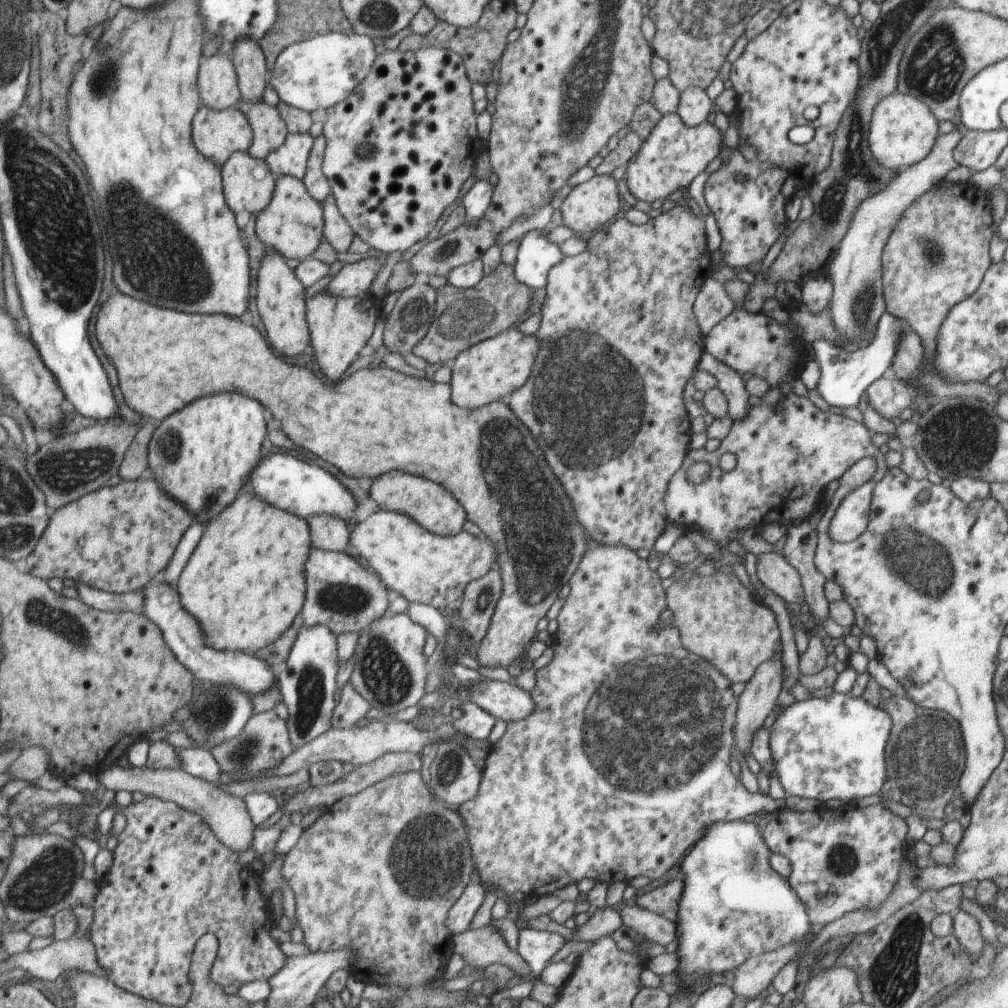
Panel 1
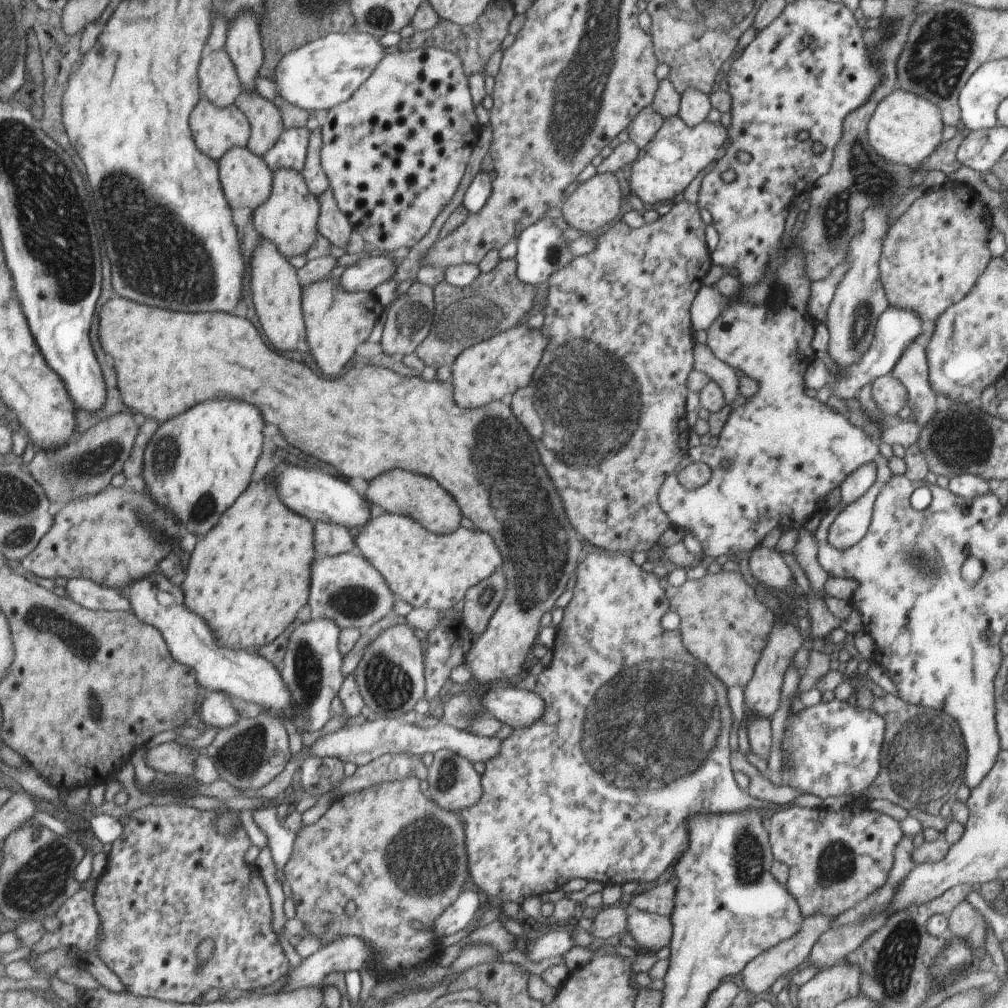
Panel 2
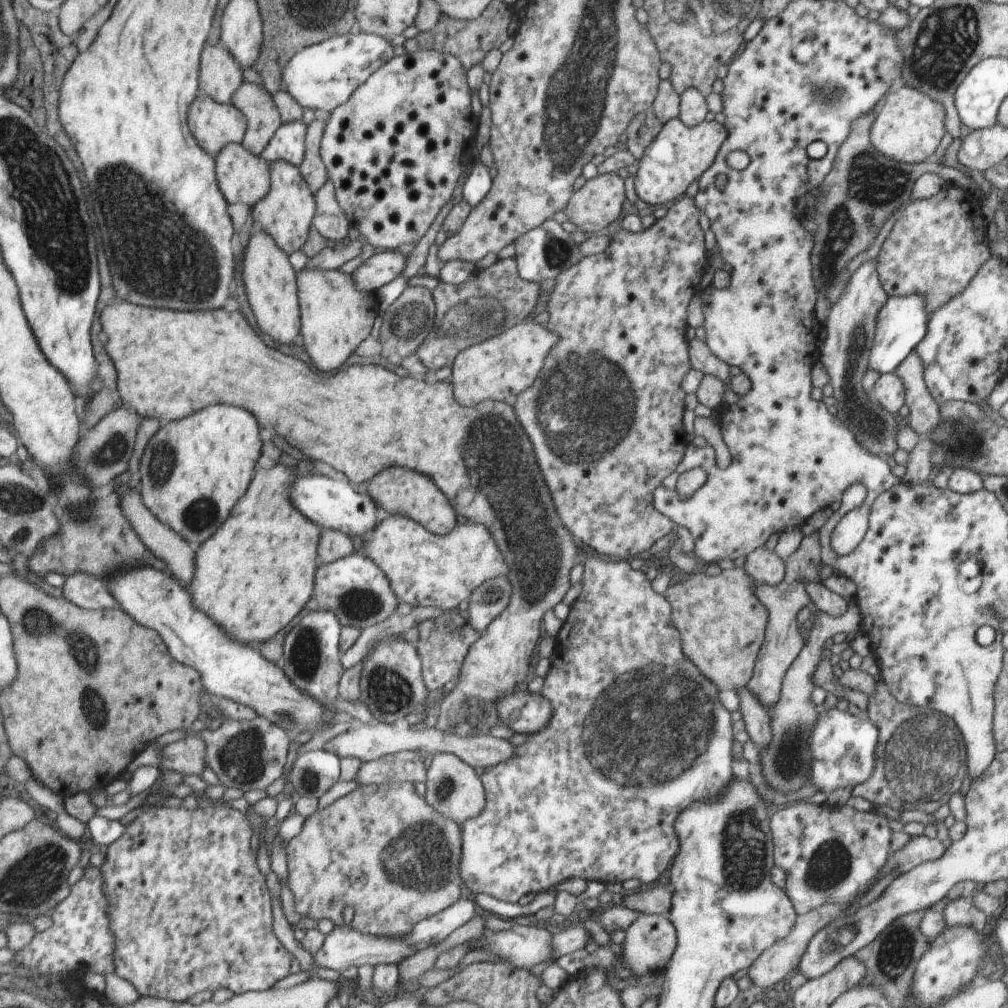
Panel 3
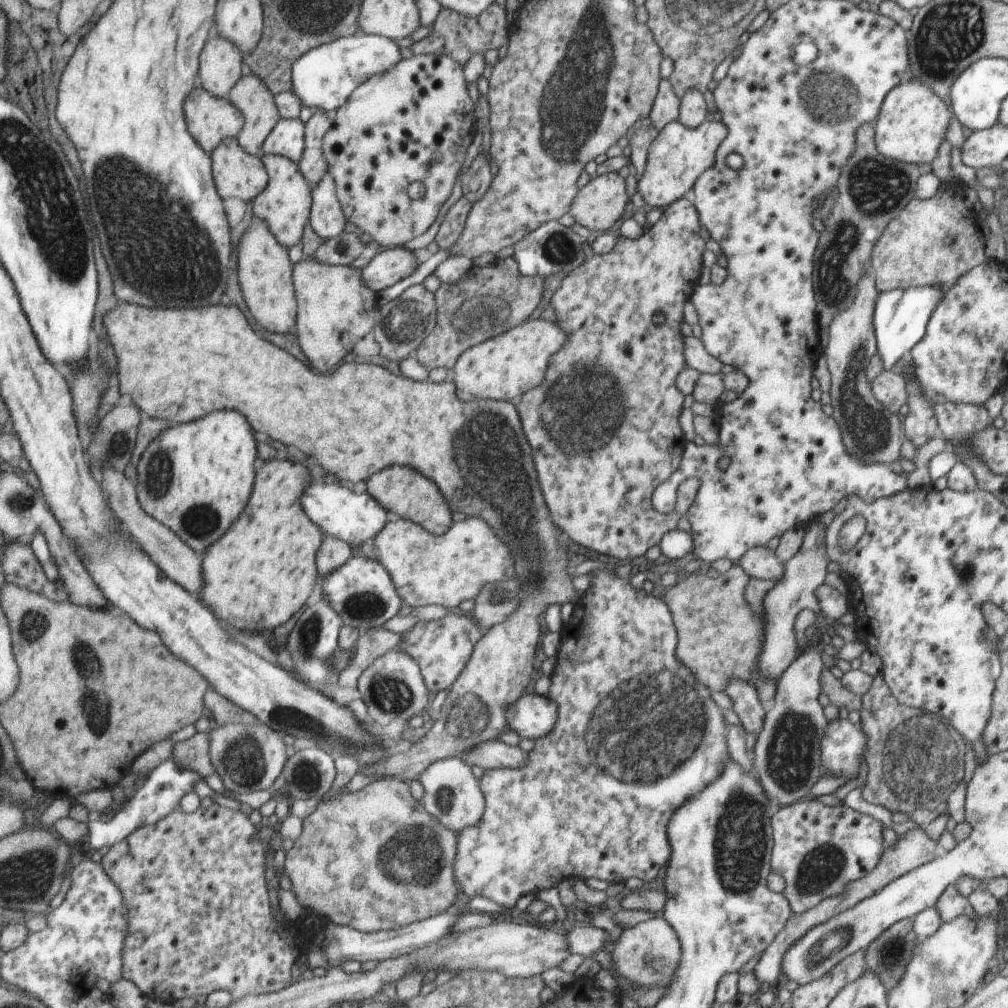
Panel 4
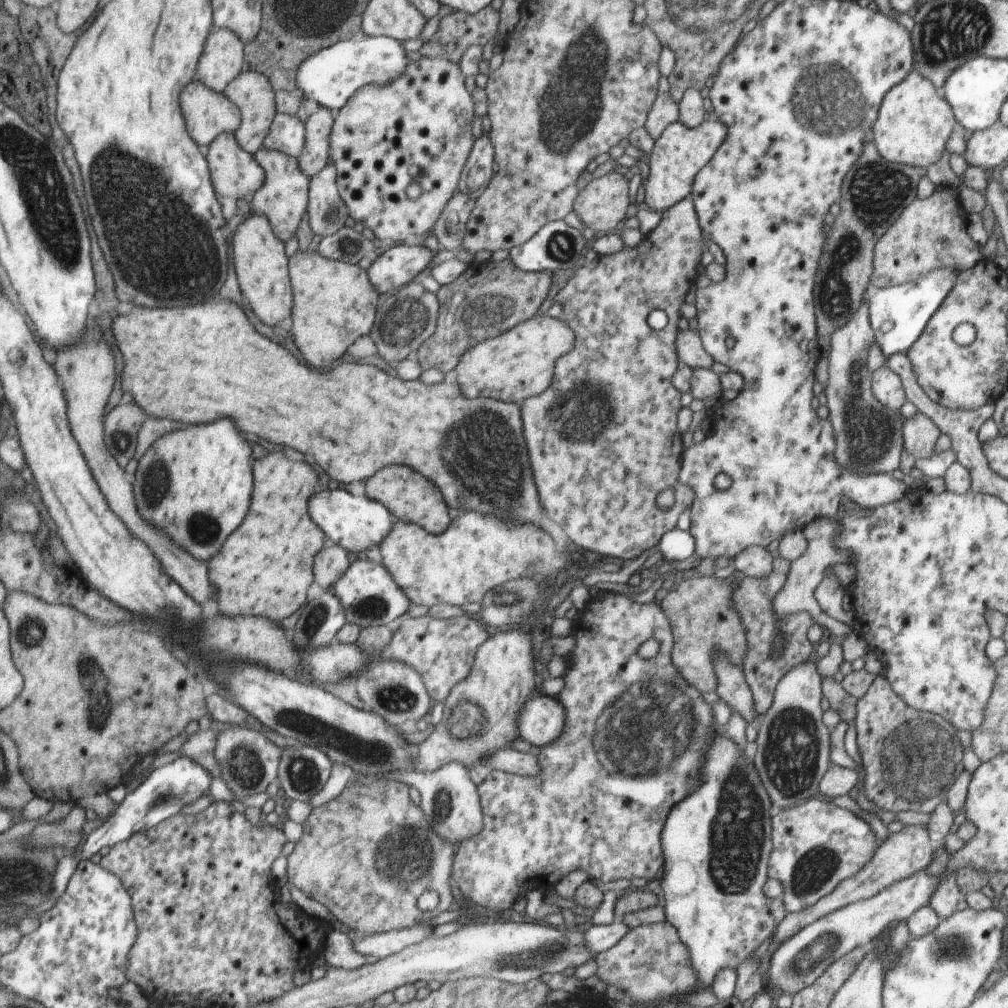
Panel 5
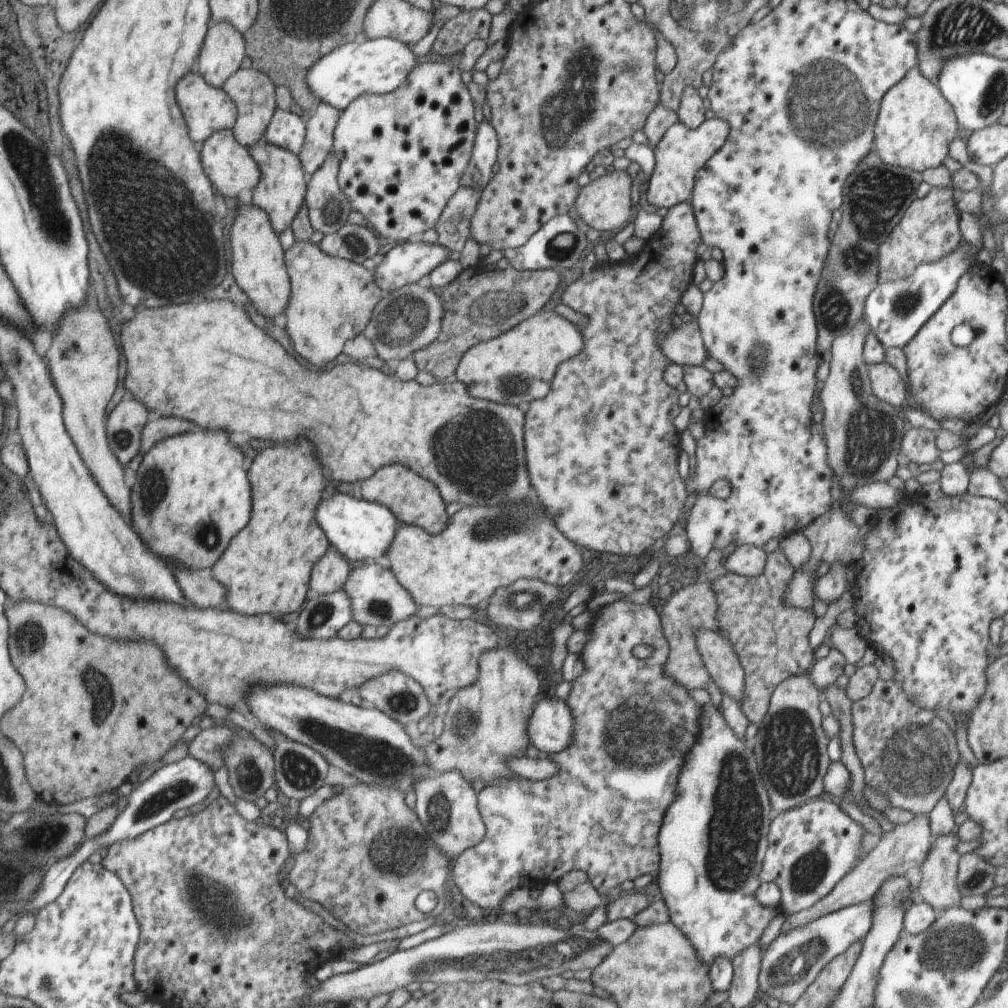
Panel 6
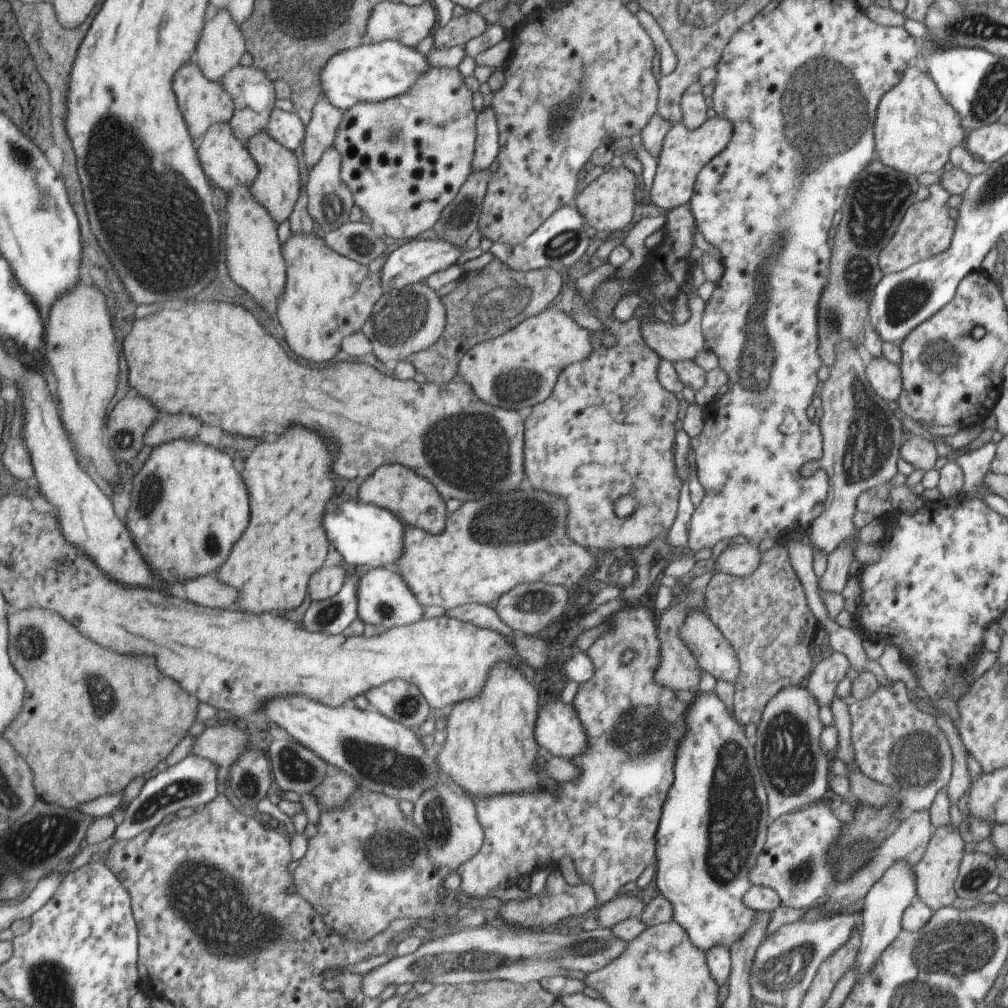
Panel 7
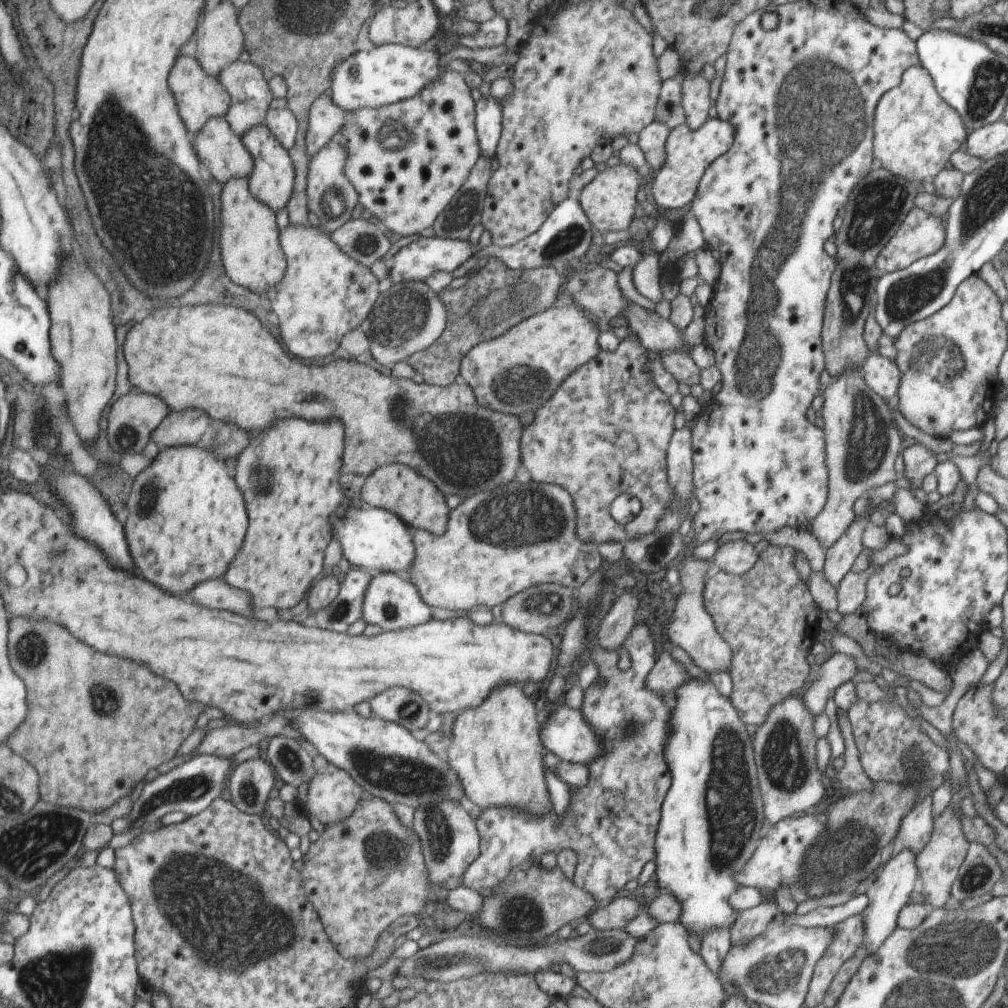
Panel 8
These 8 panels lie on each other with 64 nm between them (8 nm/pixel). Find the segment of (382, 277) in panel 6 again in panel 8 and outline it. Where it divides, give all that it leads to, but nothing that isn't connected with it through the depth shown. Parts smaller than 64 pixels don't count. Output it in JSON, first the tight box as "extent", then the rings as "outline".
{"extent":[389,237,483,284],"outline":[[[420,237],[408,246],[404,246],[390,264],[389,277],[392,284],[402,282],[424,281],[432,272],[451,272],[462,266],[470,258],[478,257],[483,249],[479,244],[471,245],[469,240],[443,239],[440,237]]]}

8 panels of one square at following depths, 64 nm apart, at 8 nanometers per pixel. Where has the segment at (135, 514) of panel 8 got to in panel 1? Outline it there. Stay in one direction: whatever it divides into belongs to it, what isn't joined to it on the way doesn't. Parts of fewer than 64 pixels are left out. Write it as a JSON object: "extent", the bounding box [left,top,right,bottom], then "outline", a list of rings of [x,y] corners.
{"extent":[151,392,268,523],"outline":[[[240,392],[216,394],[192,402],[188,408],[164,420],[154,435],[151,445],[151,470],[174,499],[181,501],[193,513],[198,523],[216,521],[232,504],[237,502],[248,486],[250,478],[263,460],[262,446],[268,438],[266,406]]]}

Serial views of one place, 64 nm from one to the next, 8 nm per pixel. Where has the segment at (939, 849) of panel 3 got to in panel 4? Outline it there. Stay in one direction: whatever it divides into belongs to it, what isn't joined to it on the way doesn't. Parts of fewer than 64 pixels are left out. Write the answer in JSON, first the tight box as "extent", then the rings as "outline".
{"extent":[753,828,936,987],"outline":[[[912,828],[908,830],[903,835],[898,836],[898,840],[895,845],[886,848],[884,856],[881,861],[878,862],[877,868],[870,870],[866,873],[865,877],[860,878],[860,880],[850,882],[848,888],[838,894],[838,896],[825,898],[824,901],[820,902],[814,906],[813,909],[806,910],[805,913],[793,913],[789,918],[788,924],[782,929],[781,934],[778,934],[776,940],[769,945],[758,960],[755,968],[753,969],[754,976],[758,978],[760,983],[770,984],[775,987],[781,986],[782,979],[782,960],[786,956],[786,952],[792,949],[792,946],[798,942],[804,934],[810,930],[810,928],[815,928],[818,924],[826,922],[826,920],[831,920],[834,916],[838,916],[840,912],[856,906],[858,902],[871,897],[875,892],[882,890],[890,882],[898,880],[904,874],[908,874],[914,868],[918,868],[923,864],[928,864],[934,858],[934,850],[936,850],[936,843],[930,837],[927,836],[926,832],[922,828]]]}

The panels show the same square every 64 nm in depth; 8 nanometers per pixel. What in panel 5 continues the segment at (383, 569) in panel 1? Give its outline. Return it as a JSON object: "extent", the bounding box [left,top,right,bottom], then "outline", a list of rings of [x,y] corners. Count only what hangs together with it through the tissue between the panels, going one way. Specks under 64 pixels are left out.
{"extent":[380,510,570,607],"outline":[[[462,510],[460,516],[453,521],[453,525],[440,535],[429,534],[424,527],[417,526],[416,523],[399,521],[380,546],[383,566],[388,568],[389,574],[408,596],[409,602],[427,607],[438,604],[461,607],[468,602],[481,603],[482,598],[491,589],[519,577],[551,579],[558,574],[560,568],[570,564],[568,554],[556,550],[554,540],[541,527],[538,528],[540,525],[512,525],[509,519],[496,520],[494,516]]]}

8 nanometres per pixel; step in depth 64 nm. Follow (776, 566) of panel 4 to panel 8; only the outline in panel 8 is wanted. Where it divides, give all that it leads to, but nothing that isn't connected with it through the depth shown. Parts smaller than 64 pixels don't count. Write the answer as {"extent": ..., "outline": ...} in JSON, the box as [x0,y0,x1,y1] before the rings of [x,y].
{"extent":[712,540,758,574],"outline":[[[734,540],[726,542],[716,549],[712,559],[715,570],[726,570],[730,574],[747,574],[758,560],[755,546],[746,541]]]}

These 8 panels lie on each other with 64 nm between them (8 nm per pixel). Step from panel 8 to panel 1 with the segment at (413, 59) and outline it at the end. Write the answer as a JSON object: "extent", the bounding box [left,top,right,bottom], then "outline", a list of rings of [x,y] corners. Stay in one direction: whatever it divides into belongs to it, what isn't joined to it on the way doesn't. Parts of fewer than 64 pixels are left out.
{"extent":[271,31,378,111],"outline":[[[328,31],[286,48],[271,72],[271,86],[283,102],[309,111],[330,110],[346,101],[370,74],[378,55],[372,39],[357,33]]]}

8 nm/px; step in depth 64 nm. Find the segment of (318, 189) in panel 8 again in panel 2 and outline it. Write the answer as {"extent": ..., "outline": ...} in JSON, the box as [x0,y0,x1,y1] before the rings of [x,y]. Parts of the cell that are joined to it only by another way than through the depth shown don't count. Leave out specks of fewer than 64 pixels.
{"extent":[319,188,355,248],"outline":[[[332,188],[320,197],[320,202],[323,209],[319,225],[321,235],[328,238],[334,245],[346,248],[355,230],[352,220],[341,210]]]}

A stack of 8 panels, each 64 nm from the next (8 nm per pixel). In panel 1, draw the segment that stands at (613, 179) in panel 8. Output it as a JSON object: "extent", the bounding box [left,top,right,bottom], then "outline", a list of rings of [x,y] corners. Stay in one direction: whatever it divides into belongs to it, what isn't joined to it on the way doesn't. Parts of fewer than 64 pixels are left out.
{"extent":[559,175,620,234],"outline":[[[596,175],[584,184],[578,184],[575,188],[568,190],[559,202],[564,219],[564,226],[570,228],[576,234],[588,234],[600,228],[602,224],[610,222],[618,210],[620,210],[620,196],[618,196],[618,186],[610,175]]]}

